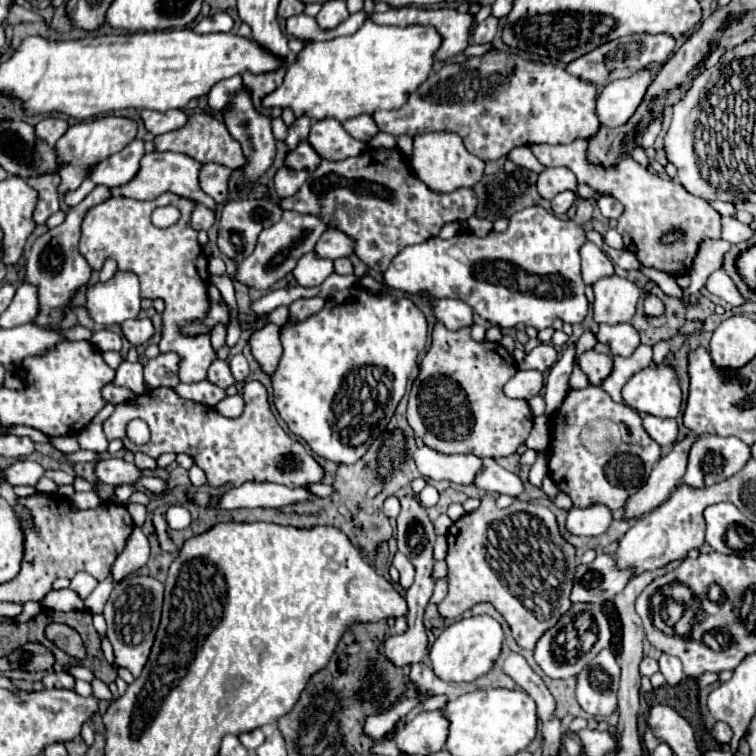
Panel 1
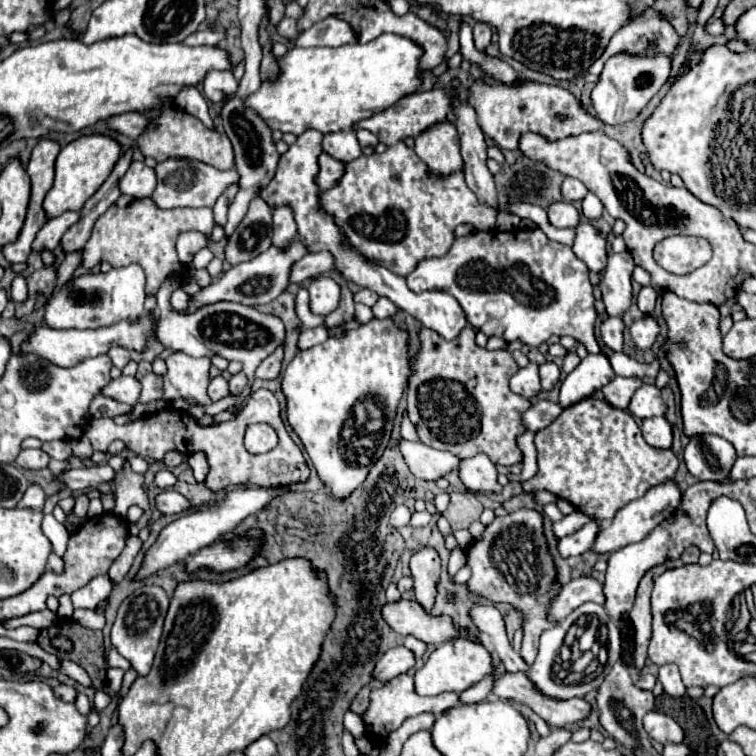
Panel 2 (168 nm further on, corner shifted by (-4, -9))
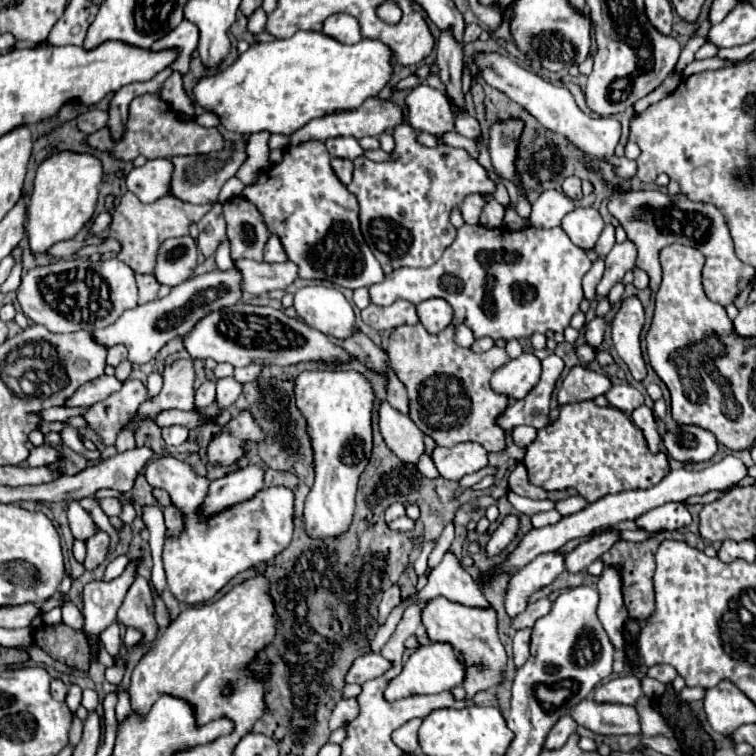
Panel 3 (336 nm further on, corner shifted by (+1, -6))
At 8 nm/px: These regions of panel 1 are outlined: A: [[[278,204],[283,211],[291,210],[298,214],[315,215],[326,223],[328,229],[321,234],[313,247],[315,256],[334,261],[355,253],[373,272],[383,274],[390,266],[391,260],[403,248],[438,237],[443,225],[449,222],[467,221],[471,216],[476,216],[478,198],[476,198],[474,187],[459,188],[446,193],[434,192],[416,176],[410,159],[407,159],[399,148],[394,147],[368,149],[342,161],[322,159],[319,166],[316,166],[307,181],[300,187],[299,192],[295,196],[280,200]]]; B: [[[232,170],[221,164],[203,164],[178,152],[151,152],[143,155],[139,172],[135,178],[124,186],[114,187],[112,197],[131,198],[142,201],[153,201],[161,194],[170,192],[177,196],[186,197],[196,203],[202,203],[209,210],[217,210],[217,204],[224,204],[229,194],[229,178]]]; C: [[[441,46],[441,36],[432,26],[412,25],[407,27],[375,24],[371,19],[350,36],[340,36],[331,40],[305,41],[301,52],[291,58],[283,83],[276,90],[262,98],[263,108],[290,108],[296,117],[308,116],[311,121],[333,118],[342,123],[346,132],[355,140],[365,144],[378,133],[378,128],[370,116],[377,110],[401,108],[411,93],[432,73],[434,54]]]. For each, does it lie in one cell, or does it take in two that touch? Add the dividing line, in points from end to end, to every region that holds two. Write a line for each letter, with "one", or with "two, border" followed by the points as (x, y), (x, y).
A: two, border (328, 229), (334, 227), (342, 231), (352, 242), (353, 252)
B: two, border (203, 164), (198, 173), (199, 185), (217, 203)
C: two, border (369, 115), (363, 113), (344, 119), (341, 122)

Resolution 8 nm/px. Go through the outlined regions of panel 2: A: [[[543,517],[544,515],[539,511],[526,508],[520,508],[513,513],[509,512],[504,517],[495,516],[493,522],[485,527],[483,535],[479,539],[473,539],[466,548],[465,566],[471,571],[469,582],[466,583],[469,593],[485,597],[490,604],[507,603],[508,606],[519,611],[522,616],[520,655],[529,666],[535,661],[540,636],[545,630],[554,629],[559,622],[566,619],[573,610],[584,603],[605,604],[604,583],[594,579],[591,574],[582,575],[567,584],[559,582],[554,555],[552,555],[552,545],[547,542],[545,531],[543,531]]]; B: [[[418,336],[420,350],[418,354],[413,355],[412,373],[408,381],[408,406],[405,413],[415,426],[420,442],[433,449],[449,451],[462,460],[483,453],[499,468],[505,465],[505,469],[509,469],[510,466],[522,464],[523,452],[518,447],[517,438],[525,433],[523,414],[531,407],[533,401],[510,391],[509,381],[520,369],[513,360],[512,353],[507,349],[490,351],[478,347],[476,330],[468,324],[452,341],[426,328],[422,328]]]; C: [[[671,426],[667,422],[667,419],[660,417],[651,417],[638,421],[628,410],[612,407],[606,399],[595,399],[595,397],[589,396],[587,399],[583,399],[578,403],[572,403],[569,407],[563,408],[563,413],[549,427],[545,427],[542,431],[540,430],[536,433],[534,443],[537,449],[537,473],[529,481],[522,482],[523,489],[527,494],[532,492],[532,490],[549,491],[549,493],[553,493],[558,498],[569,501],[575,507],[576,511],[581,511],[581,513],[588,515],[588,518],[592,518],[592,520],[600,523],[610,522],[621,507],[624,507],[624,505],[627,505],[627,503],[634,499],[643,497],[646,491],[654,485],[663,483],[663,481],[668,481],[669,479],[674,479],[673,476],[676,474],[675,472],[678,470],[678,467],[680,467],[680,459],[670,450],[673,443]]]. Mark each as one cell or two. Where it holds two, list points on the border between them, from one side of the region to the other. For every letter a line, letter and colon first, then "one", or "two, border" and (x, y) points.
A: two, border (562, 584), (561, 589), (550, 603), (548, 611), (548, 617), (558, 622)
B: one
C: two, border (639, 421), (642, 437), (649, 444), (669, 450)

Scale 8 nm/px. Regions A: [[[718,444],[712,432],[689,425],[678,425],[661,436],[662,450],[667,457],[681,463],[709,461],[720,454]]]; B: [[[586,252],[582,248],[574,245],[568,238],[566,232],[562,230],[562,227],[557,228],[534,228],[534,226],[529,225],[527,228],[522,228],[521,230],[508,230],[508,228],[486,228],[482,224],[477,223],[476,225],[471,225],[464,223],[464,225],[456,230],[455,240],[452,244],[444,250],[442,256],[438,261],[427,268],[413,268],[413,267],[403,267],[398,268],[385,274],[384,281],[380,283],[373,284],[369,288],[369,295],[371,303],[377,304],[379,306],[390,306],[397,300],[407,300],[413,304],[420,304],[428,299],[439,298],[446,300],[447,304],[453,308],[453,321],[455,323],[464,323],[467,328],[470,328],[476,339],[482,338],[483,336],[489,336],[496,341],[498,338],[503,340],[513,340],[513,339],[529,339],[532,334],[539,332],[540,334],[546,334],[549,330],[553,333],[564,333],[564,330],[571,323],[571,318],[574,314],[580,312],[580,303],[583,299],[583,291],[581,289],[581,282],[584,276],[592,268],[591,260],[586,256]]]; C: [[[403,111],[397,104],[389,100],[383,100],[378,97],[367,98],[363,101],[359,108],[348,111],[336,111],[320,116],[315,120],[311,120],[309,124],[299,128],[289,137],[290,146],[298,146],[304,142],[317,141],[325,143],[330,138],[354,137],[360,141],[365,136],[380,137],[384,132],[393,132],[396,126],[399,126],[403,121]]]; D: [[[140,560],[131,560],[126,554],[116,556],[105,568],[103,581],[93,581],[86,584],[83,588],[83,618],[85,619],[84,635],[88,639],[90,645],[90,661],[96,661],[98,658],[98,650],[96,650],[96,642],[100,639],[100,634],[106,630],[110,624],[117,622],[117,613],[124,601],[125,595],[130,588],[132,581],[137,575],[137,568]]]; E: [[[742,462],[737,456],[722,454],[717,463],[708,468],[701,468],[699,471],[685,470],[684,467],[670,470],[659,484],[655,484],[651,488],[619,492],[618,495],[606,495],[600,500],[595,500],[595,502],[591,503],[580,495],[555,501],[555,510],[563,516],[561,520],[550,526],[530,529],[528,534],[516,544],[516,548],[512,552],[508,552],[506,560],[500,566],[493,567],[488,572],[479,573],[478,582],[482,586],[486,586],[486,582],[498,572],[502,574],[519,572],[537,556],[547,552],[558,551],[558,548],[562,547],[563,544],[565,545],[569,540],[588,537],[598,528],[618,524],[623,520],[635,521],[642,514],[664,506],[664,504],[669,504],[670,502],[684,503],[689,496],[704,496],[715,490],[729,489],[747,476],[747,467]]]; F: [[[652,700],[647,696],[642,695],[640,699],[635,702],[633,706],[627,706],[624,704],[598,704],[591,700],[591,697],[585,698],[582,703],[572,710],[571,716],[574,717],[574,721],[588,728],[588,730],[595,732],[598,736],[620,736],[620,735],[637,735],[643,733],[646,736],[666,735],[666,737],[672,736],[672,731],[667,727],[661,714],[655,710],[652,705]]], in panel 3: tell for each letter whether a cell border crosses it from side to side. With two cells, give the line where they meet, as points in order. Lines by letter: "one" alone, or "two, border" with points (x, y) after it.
A: one
B: one
C: one
D: two, border (132, 560), (118, 577), (109, 581), (103, 581)
E: two, border (589, 503), (586, 507), (563, 517)
F: two, border (635, 705), (639, 719), (641, 732)

